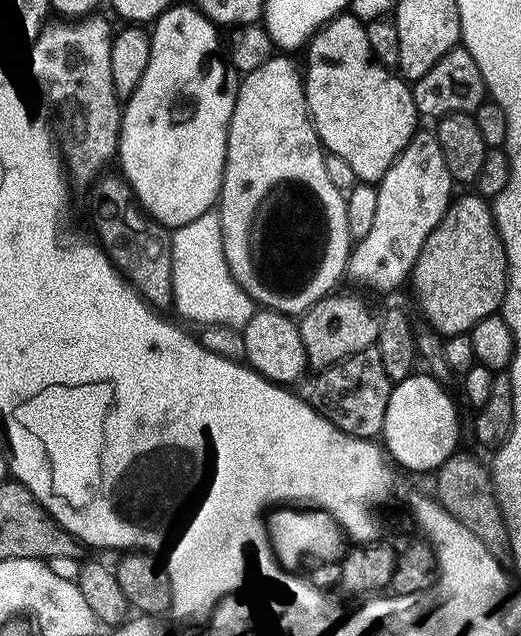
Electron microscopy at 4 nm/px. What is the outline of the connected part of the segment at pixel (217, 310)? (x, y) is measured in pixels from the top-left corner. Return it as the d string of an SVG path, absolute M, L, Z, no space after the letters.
M209 211L198 215L198 219L179 226L172 233L172 262L172 305L185 317L185 322L197 321L200 327L232 325L243 330L258 306L236 282L226 263L219 212Z

